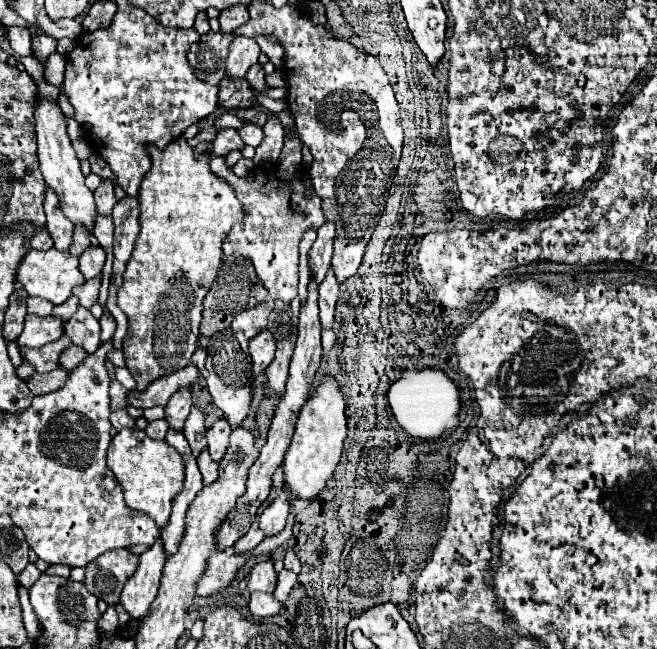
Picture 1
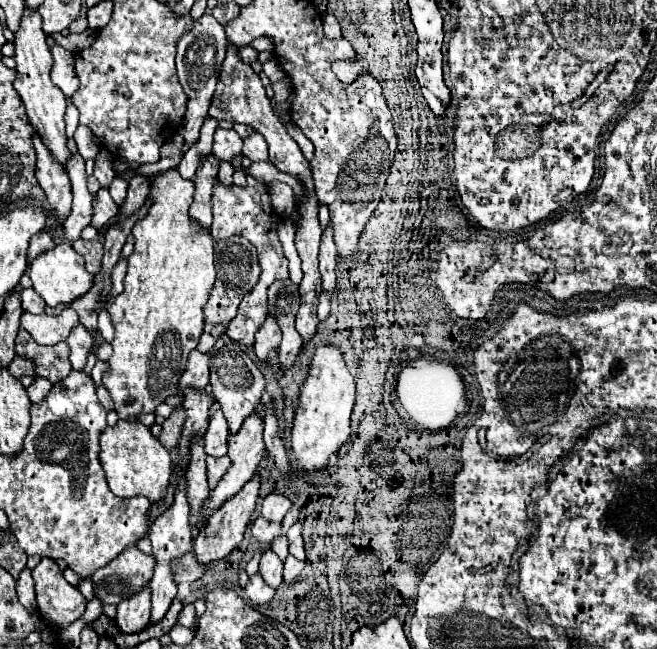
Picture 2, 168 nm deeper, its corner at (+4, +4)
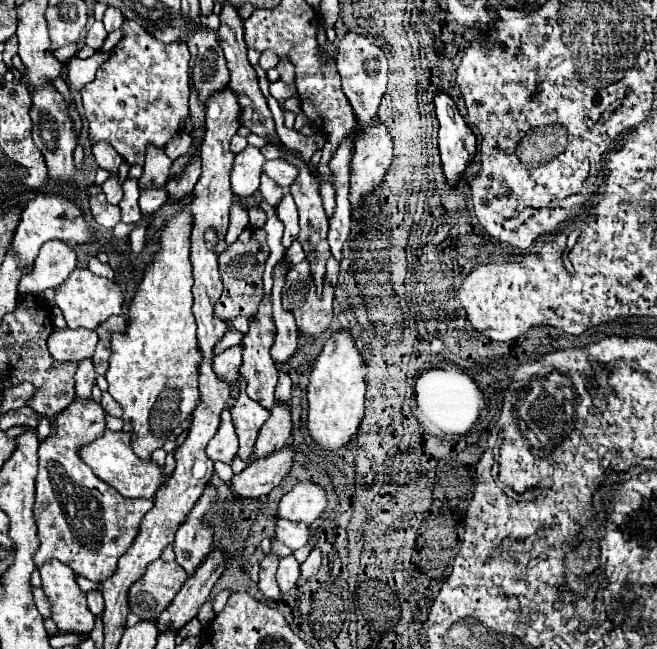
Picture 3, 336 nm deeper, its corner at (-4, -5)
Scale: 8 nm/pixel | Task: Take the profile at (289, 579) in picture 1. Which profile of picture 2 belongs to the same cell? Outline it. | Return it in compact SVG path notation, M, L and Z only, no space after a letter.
M288 556L284 560L284 582L294 582L300 576L302 568L304 568L304 562L296 560L294 556Z

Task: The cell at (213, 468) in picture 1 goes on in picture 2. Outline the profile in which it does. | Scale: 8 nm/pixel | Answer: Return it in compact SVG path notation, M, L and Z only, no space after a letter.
M208 456L206 458L206 470L208 470L208 484L210 484L210 488L214 488L218 484L218 480L224 476L228 466L230 466L230 458L228 456L222 456L222 458Z

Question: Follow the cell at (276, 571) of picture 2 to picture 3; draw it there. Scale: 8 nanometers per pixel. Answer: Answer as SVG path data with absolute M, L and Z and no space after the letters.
M288 555L280 561L280 567L278 567L278 573L276 573L276 579L278 579L278 585L280 585L280 591L290 591L298 579L300 579L300 563L296 561L294 555Z

